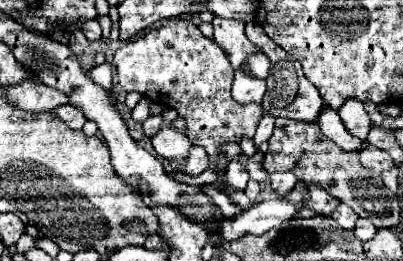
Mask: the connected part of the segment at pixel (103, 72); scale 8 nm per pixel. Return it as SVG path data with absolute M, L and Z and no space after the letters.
M105 61L103 64L99 65L97 68L93 68L90 71L90 78L95 82L98 83L100 86L104 87L105 89L111 89L112 84L112 65Z

